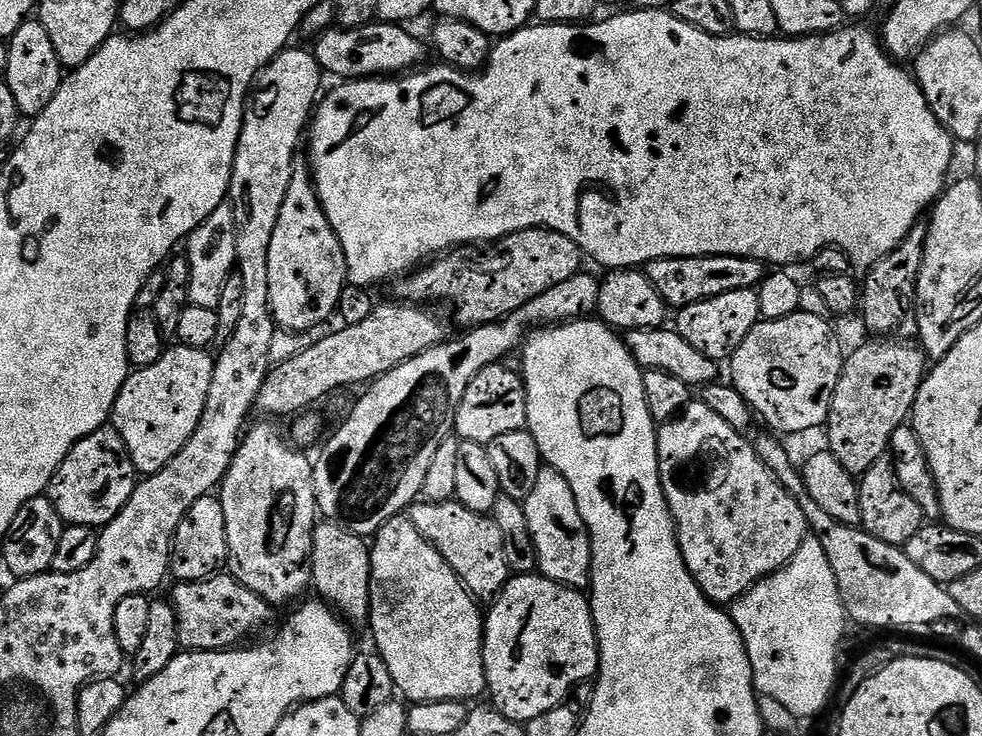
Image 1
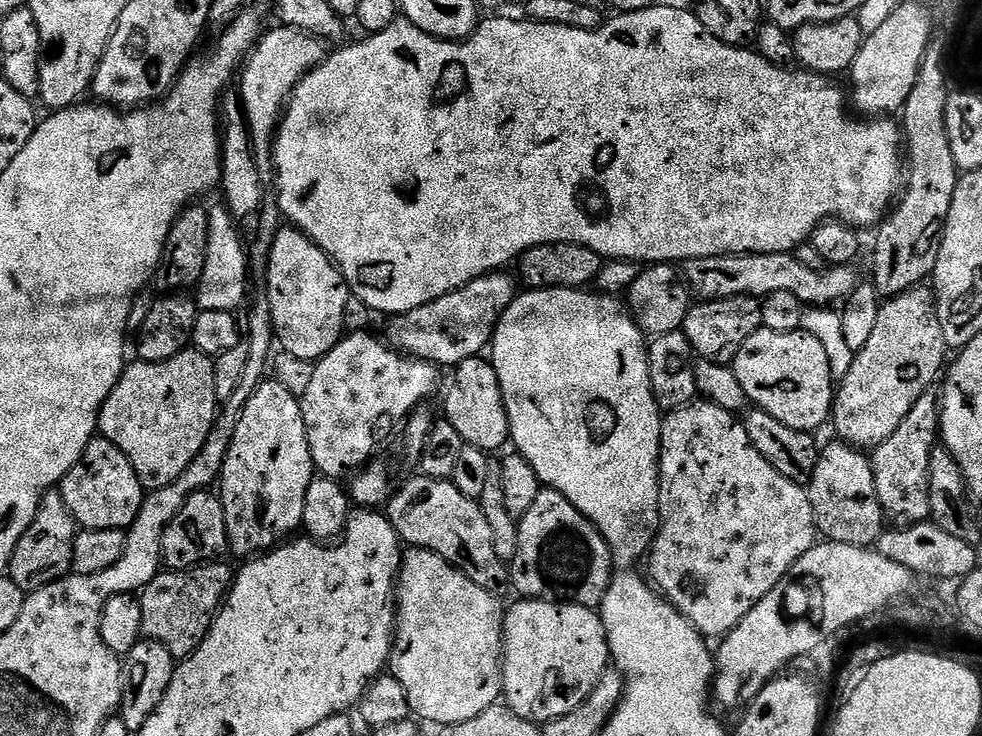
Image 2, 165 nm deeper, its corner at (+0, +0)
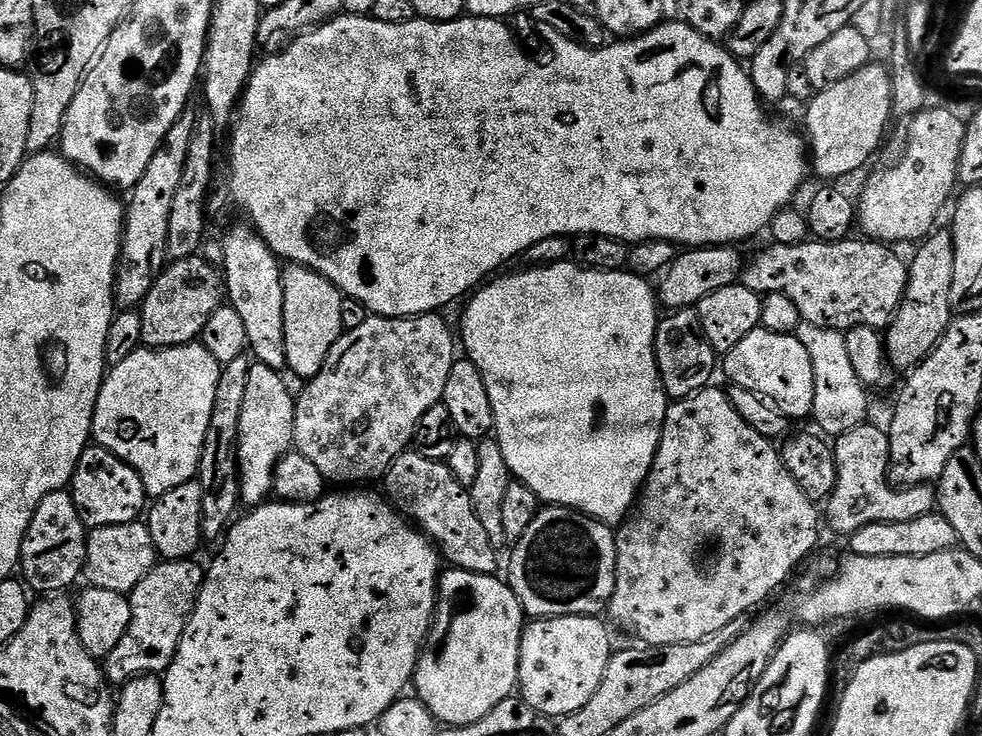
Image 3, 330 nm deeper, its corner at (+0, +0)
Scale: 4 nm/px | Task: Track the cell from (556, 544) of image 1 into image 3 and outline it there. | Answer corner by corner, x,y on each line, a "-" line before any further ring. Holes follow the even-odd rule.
541,507
540,513
526,526
526,534
515,541
512,573
506,576
518,602
532,618
545,616
595,616
608,607
616,585
616,533
609,525
592,516
584,516
573,508

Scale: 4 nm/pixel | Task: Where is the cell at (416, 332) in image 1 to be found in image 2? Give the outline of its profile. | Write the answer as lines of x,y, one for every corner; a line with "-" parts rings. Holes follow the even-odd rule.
497,270
487,276
479,276
458,290
442,294
442,298
434,298
434,302
426,302
426,306
391,317
387,343
405,356
413,356
416,360
425,360
427,364
445,369
448,367
448,370
480,356
483,348
485,351
491,345
492,333
496,331
500,315
518,295
518,287
508,274
507,271

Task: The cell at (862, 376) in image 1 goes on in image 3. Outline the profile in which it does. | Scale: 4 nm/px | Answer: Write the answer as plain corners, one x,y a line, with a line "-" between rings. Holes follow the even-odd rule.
940,226
919,245
916,257
908,264
908,285
904,291
904,300
896,311
896,317
886,329
886,359
894,369
911,370
932,353
933,348
940,343
944,331
954,319
950,290
954,282
954,238
947,227

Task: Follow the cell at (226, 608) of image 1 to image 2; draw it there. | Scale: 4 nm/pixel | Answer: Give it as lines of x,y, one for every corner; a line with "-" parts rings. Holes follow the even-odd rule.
209,562
198,568
161,570
139,593
144,636
162,642
174,657
193,656
200,649
200,643
212,625
212,617
220,611
232,586
233,569
220,563
224,562

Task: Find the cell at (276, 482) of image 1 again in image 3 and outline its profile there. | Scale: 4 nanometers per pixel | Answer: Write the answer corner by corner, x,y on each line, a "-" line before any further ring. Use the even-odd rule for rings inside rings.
256,362
246,378
246,398
242,418
238,418
236,466
240,470
240,499
245,505
259,506
273,495
274,474
281,458
293,451
296,398
286,390
281,373

